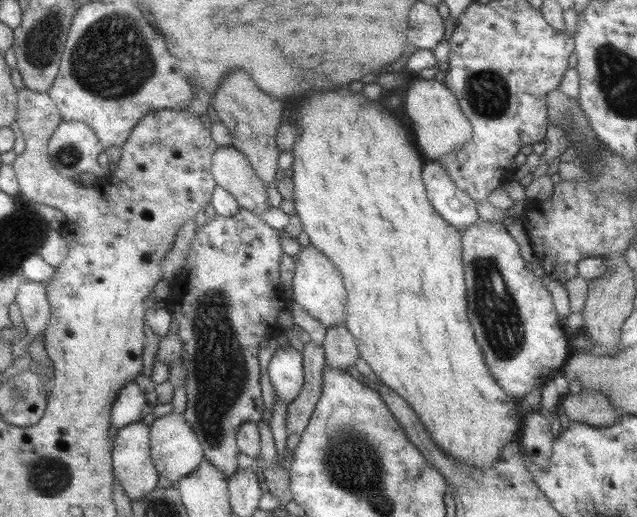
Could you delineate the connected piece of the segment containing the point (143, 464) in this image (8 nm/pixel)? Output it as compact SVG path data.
M142 421L131 423L123 428L117 429L112 440L111 447L112 473L117 482L121 484L123 494L130 500L139 500L145 494L151 492L157 482L159 474L155 471L149 452L149 426Z

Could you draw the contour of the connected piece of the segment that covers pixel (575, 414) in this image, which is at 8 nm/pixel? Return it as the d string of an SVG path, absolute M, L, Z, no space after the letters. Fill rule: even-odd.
M578 392L567 394L559 402L568 420L589 423L591 426L608 427L619 418L621 412L607 401L607 394Z

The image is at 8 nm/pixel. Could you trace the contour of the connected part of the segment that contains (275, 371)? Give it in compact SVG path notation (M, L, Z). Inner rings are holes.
M291 344L275 350L268 362L267 372L275 394L287 405L299 394L303 384L302 354Z

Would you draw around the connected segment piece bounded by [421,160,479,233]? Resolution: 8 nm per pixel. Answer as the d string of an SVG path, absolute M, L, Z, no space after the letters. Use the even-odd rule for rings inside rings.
M430 160L422 166L421 180L427 201L447 225L463 233L471 224L479 221L477 202L459 190L450 178L439 160Z

